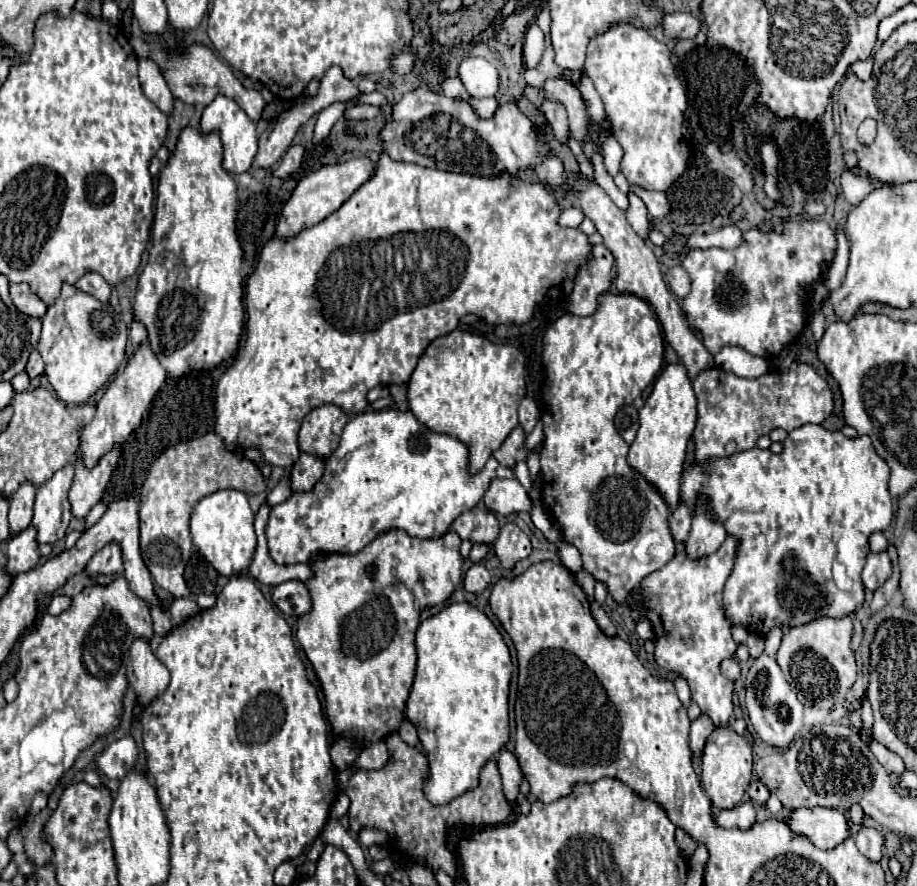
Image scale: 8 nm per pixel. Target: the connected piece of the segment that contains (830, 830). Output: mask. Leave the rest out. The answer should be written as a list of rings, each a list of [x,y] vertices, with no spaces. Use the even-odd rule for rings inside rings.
[[[818,805],[814,809],[792,809],[786,823],[792,833],[806,837],[818,849],[834,849],[850,835],[848,819],[842,811]]]

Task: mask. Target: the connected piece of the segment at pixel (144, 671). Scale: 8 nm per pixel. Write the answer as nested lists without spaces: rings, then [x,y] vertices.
[[[138,639],[132,643],[132,649],[130,649],[126,679],[138,695],[138,705],[146,707],[150,705],[150,701],[154,701],[158,695],[166,691],[170,673],[156,659],[156,655],[150,649],[150,643],[144,639]]]

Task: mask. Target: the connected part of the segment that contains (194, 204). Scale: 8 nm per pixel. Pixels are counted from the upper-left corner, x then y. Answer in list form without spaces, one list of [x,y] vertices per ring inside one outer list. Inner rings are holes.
[[[186,127],[180,133],[170,161],[160,171],[152,243],[132,305],[134,319],[148,331],[152,353],[166,369],[168,379],[178,379],[190,371],[210,371],[220,367],[232,357],[242,339],[244,305],[240,275],[242,249],[236,235],[236,185],[230,173],[222,169],[222,143],[216,133],[202,135],[192,127]],[[188,273],[200,273],[198,281],[190,281]]]

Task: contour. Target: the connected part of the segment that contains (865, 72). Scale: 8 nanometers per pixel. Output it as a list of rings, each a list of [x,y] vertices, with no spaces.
[[[869,57],[864,61],[856,61],[850,68],[859,79],[868,80],[873,71],[873,59]]]

